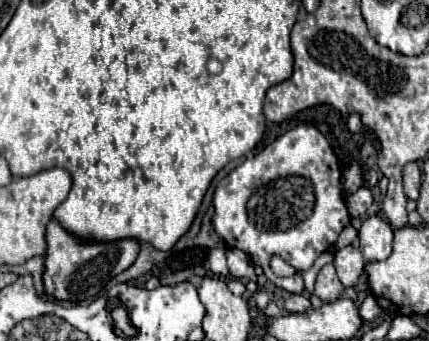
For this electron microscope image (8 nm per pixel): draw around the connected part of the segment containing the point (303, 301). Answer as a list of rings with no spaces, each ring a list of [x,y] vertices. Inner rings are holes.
[[[288,295],[284,299],[284,311],[296,311],[296,313],[304,313],[306,309],[310,309],[310,299],[306,295]]]

